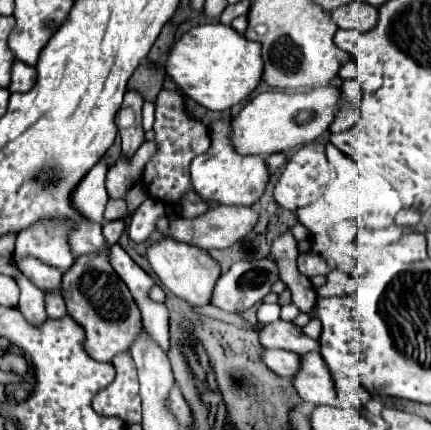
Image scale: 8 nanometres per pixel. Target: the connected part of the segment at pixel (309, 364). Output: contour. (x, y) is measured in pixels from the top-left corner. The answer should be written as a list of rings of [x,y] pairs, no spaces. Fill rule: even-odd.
[[[308,352],[306,356],[300,356],[302,364],[298,374],[292,378],[292,384],[298,392],[298,396],[304,402],[310,404],[328,404],[328,406],[344,406],[344,402],[338,398],[334,382],[330,378],[330,372],[318,352]]]

